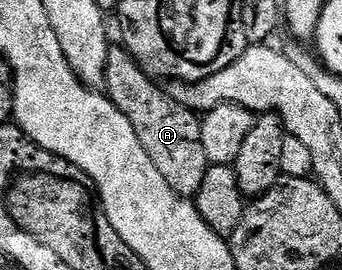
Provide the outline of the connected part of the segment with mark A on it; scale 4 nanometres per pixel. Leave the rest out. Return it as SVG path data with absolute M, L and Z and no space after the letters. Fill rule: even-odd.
M120 45L108 48L104 84L108 98L126 113L130 125L134 125L138 133L138 141L142 141L142 149L146 149L150 161L154 161L154 169L166 177L170 189L185 197L199 195L210 164L200 140L201 120L197 112L178 105L178 101L174 101L157 80L145 73L136 64L136 58Z

